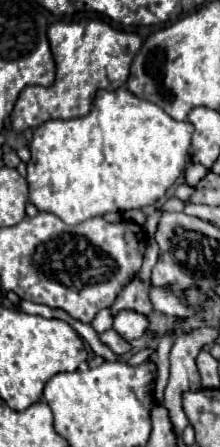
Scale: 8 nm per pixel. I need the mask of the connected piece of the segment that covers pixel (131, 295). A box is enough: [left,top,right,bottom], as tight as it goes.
[110,278,152,316]

